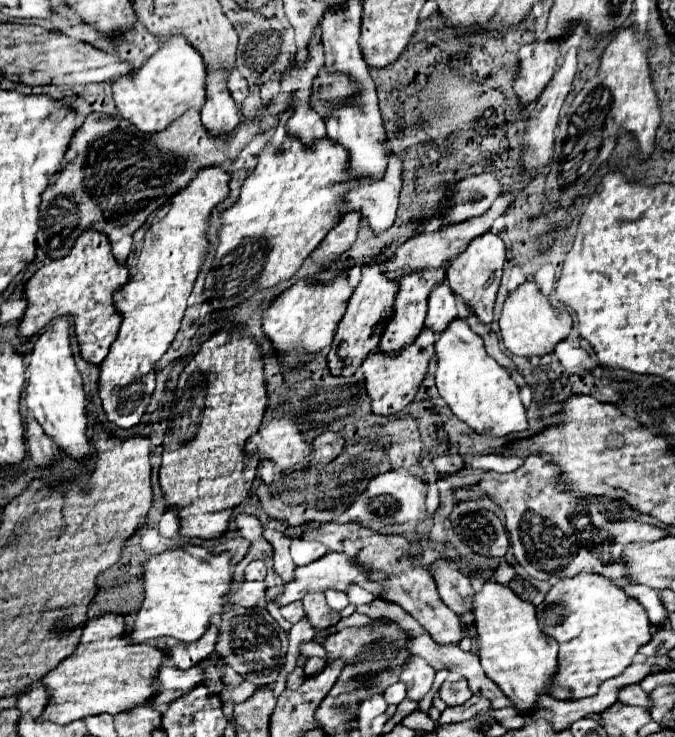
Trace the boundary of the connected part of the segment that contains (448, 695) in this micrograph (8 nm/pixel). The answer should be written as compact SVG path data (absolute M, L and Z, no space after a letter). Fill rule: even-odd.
M459 680L455 682L453 686L441 686L439 690L439 696L441 700L447 704L447 706L457 706L457 704L463 704L471 698L471 692L469 692L469 686L465 680Z

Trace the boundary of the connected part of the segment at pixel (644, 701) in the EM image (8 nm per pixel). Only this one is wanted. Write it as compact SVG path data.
M629 684L629 686L623 686L619 690L619 702L623 704L631 704L631 706L643 706L643 708L649 708L649 696L647 692L641 690L639 684Z

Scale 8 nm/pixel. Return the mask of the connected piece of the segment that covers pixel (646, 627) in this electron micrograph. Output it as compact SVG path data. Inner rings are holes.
M589 572L559 580L547 592L545 600L537 606L537 616L543 632L559 642L559 666L553 676L553 684L567 688L571 692L571 698L585 698L597 694L599 684L613 676L619 676L631 664L637 648L651 640L651 624L641 604L625 596L625 592L621 592L621 588L611 584L607 578Z

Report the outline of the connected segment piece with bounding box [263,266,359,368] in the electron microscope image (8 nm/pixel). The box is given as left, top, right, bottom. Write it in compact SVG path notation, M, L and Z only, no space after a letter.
M349 266L339 270L331 282L311 282L311 280L297 280L291 288L281 292L275 302L265 310L263 316L263 330L271 338L275 350L283 358L285 366L295 368L297 364L305 364L321 352L325 346L331 344L335 328L347 310L347 302L357 286L359 268Z

